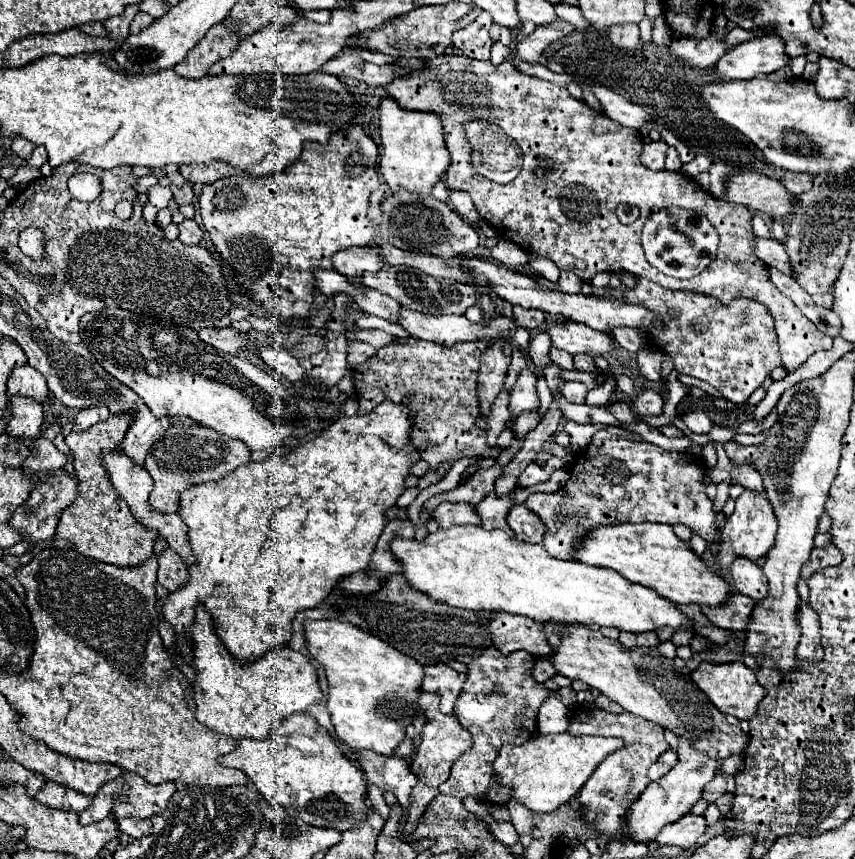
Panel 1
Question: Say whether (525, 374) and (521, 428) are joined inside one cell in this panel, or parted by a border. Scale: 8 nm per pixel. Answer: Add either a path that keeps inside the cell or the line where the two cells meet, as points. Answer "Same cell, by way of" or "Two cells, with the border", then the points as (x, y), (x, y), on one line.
Two cells, with the border (514, 419), (518, 418), (522, 413), (525, 412), (538, 412)

